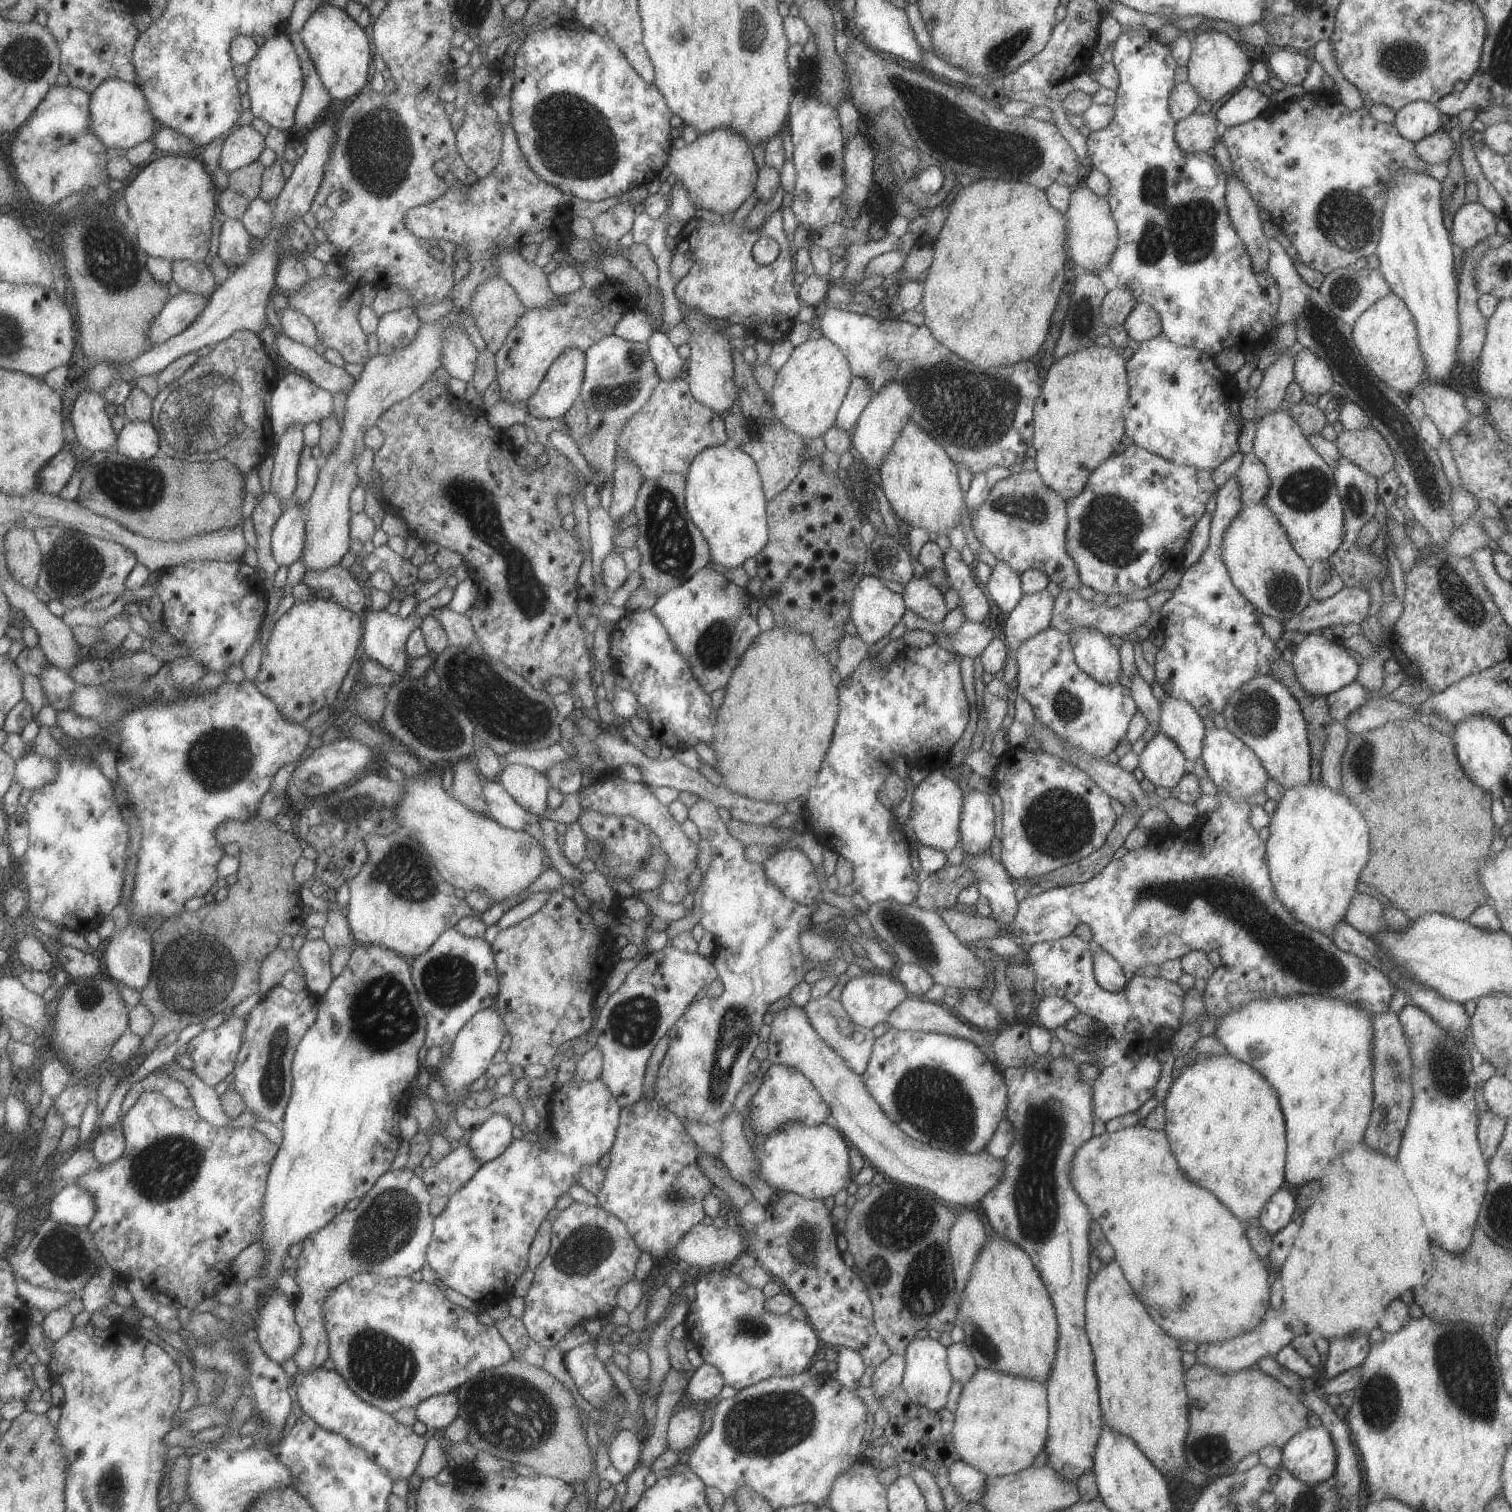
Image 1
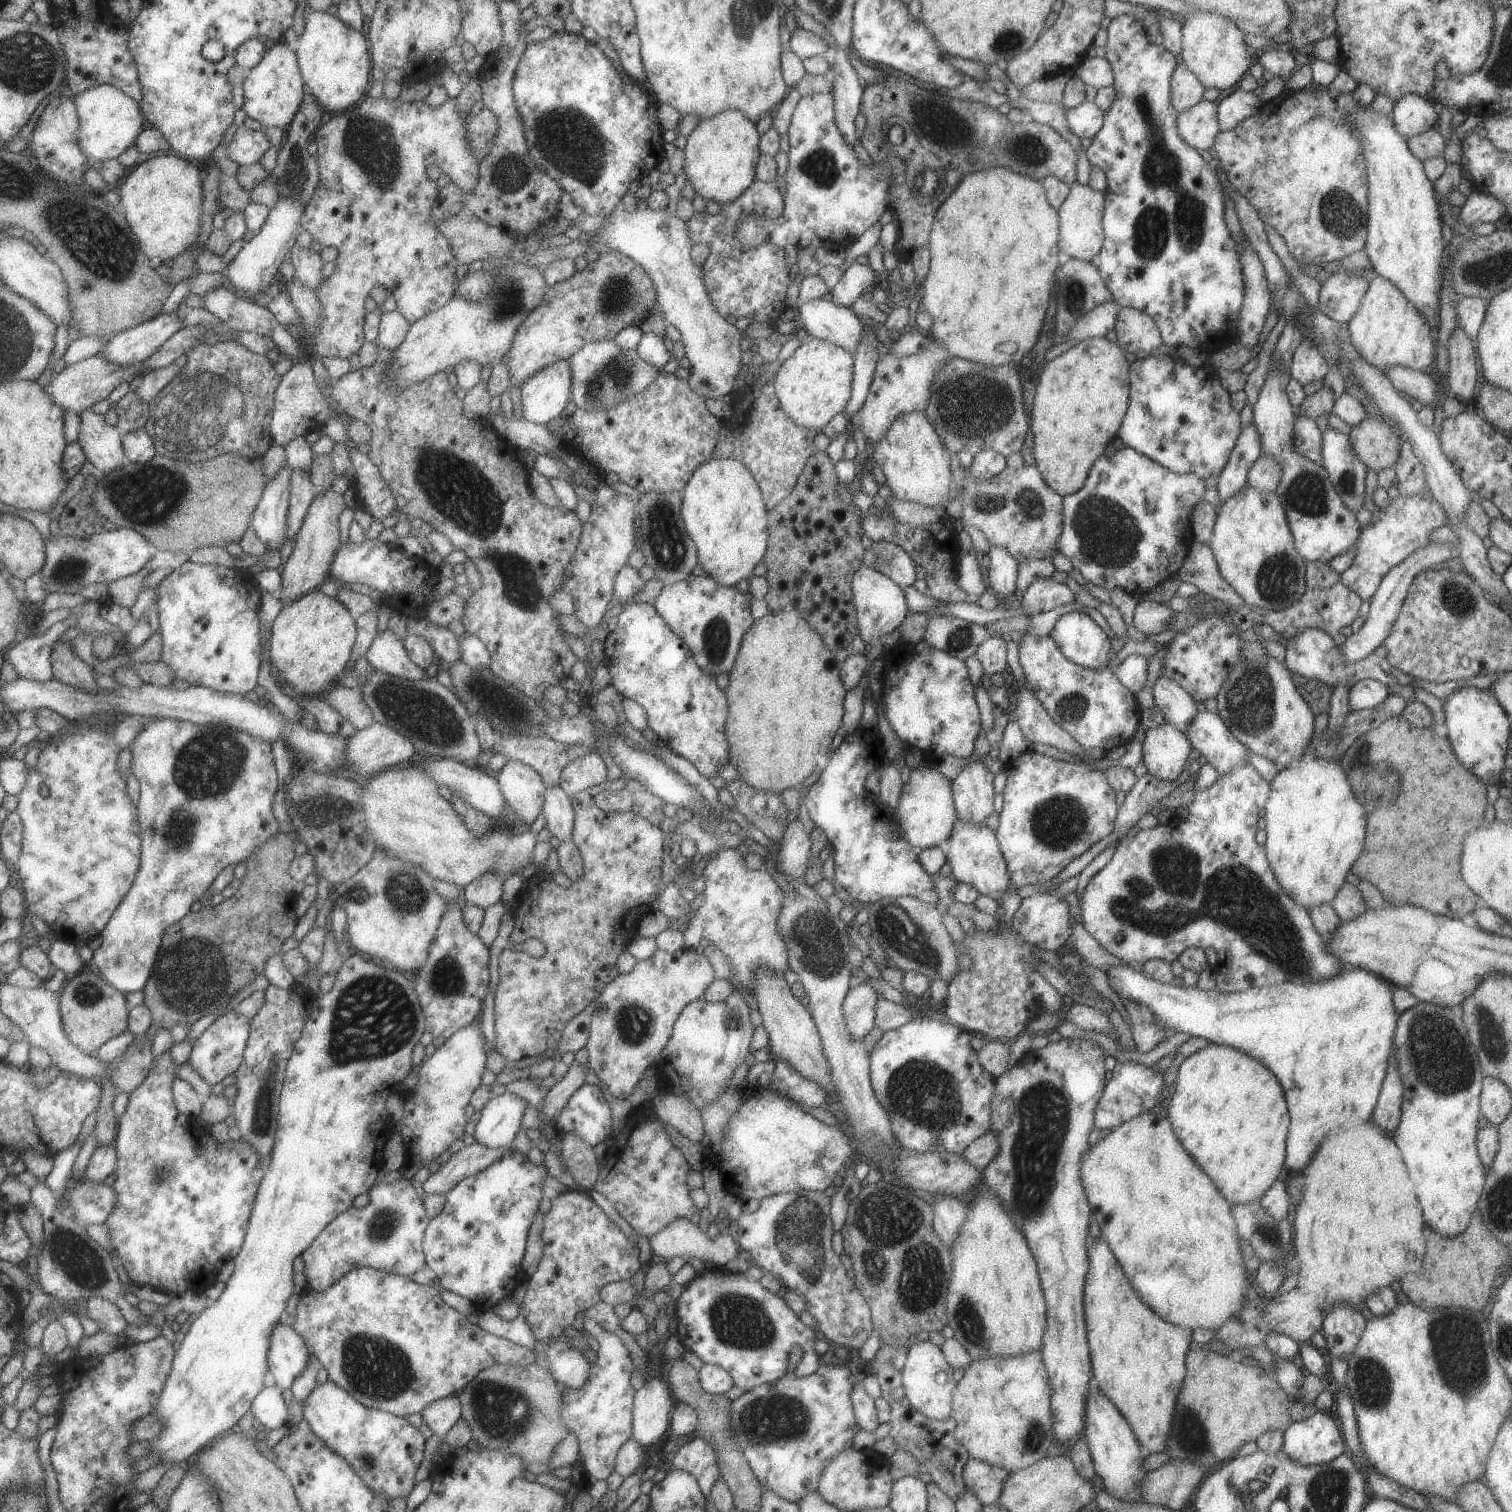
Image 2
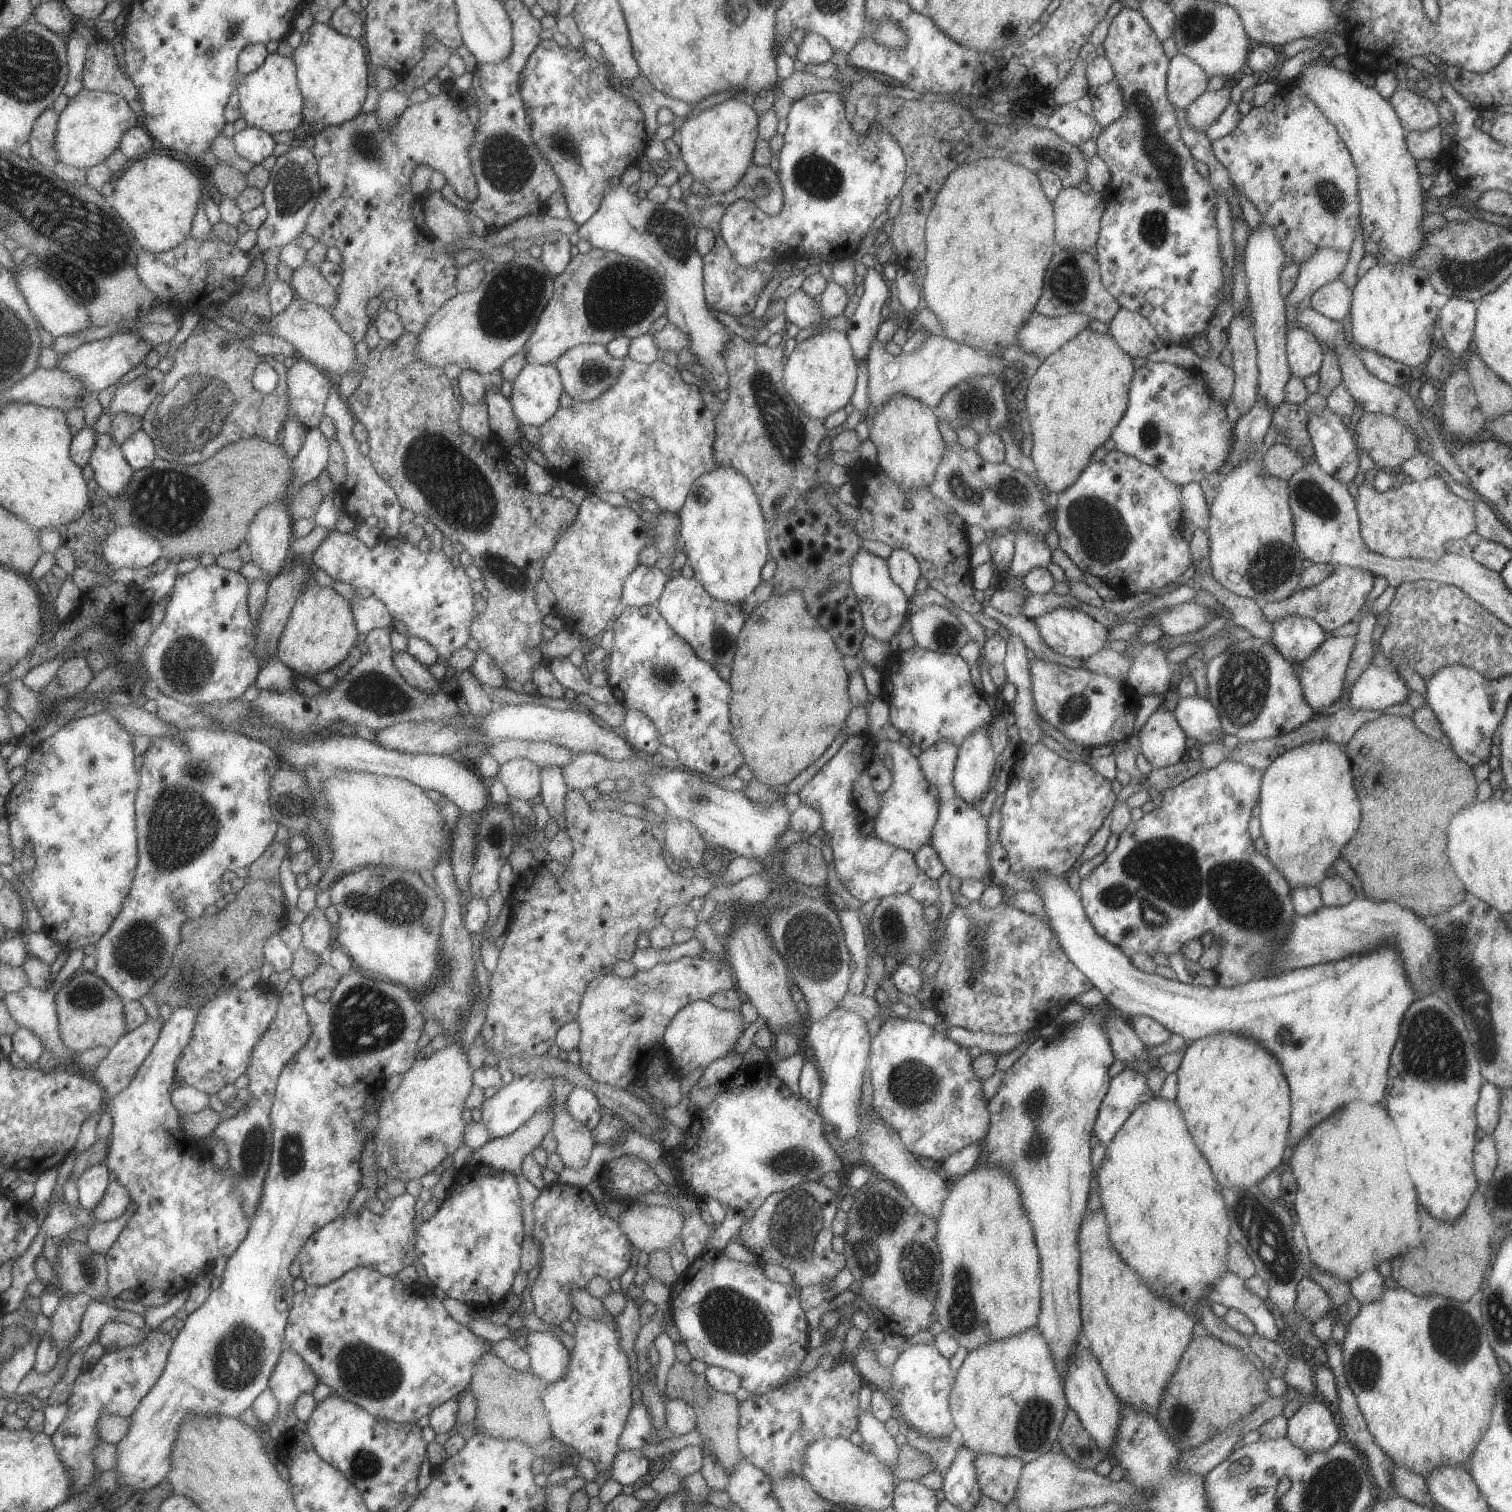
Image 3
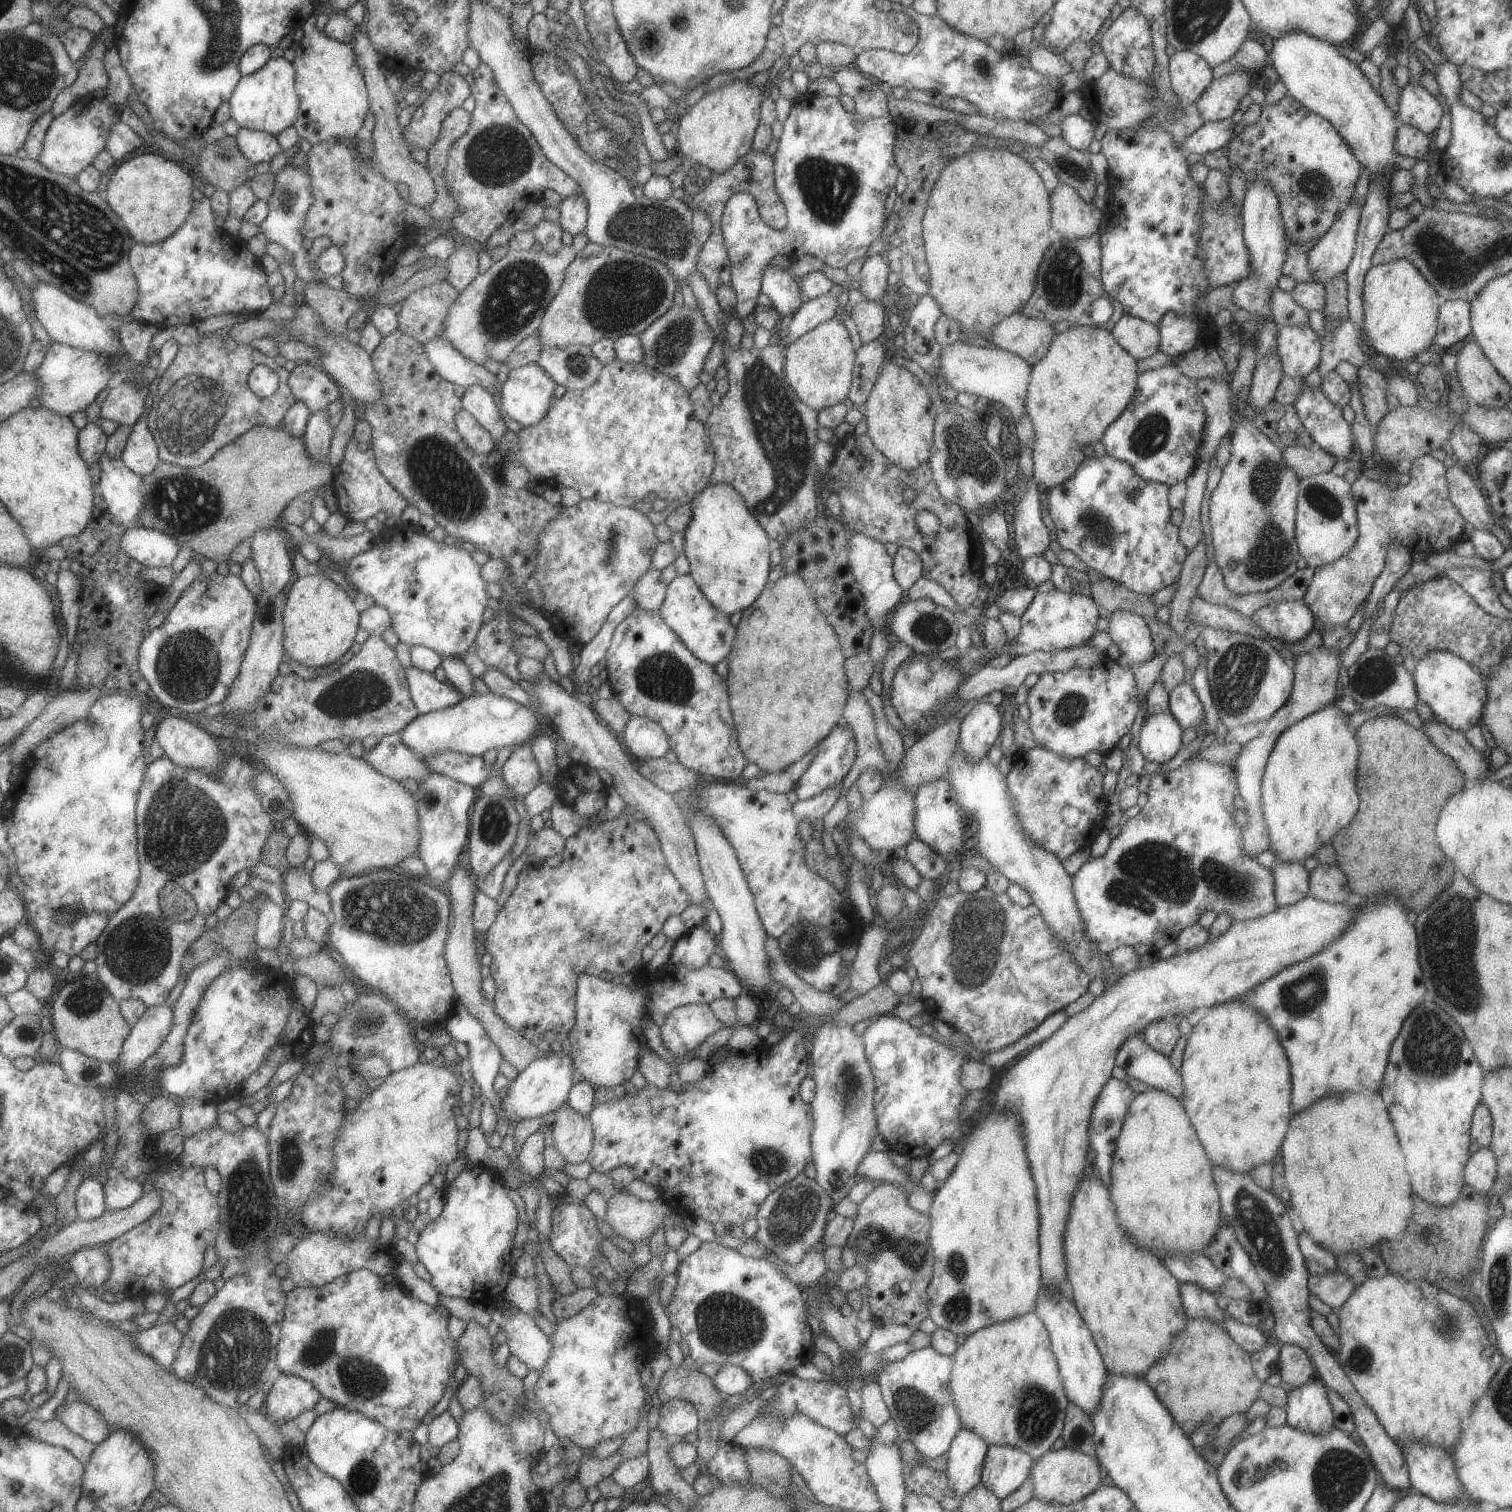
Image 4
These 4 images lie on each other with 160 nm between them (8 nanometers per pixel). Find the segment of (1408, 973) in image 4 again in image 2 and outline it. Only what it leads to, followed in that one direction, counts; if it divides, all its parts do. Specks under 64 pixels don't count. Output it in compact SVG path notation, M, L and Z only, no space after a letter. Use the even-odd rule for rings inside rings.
M1122 963L1105 974L1121 1000L1125 997L1147 1006L1164 1022L1166 1029L1243 1051L1269 1069L1279 1083L1288 1107L1289 1124L1284 1150L1285 1168L1289 1172L1301 1172L1309 1164L1329 1130L1339 1128L1341 1131L1371 1118L1386 1073L1388 1056L1394 1050L1392 1040L1398 1015L1390 993L1392 984L1385 979L1360 968L1344 966L1338 975L1323 982L1282 982L1236 993L1220 993L1210 984L1183 988L1159 983L1132 964L1125 966Z

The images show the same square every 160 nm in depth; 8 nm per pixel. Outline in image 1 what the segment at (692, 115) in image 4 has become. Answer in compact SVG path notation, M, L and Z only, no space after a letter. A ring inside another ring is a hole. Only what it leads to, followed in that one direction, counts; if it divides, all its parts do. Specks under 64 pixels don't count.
M715 129L699 135L691 144L670 150L666 166L686 188L694 208L705 208L719 215L738 215L754 199L758 171L749 143L729 129Z

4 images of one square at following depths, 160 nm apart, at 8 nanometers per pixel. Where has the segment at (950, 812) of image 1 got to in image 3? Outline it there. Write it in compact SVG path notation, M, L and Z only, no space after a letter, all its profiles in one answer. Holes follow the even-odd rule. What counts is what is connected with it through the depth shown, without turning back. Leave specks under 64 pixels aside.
M899 741L877 743L877 751L888 754L893 762L892 785L879 796L880 808L873 820L873 832L883 842L906 850L912 855L930 842L931 831L938 817L937 787L924 776L918 759L911 756L908 749Z

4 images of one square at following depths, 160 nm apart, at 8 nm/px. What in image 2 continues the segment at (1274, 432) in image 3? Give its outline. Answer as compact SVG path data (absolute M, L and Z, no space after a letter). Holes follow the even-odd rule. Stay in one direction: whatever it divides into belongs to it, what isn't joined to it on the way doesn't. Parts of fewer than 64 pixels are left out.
M1296 416L1293 425L1293 444L1296 453L1321 464L1322 432L1316 422L1307 417Z

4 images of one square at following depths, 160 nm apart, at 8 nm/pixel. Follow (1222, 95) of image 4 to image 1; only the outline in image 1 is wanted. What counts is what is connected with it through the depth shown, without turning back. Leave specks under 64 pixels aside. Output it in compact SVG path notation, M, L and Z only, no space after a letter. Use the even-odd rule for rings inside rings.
M1191 113L1175 123L1174 139L1184 153L1206 151L1215 144L1225 129L1208 113Z

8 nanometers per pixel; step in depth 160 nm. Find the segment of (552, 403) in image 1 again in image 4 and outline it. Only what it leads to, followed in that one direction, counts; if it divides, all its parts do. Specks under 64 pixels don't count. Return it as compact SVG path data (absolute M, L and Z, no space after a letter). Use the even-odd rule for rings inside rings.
M535 363L511 369L503 385L499 386L499 409L523 427L533 426L547 414L555 385L556 382Z

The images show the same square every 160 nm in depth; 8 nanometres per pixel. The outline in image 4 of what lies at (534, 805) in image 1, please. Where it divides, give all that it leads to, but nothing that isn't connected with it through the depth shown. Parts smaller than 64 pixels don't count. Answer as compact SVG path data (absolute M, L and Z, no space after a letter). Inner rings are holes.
M528 744L516 747L499 771L509 788L509 796L517 800L522 799L540 783L538 764Z

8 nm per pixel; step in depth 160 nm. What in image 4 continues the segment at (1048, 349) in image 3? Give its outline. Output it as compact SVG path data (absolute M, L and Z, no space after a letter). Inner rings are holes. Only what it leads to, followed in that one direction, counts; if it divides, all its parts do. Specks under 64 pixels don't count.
M1017 312L996 324L986 340L991 340L995 347L1020 356L1032 366L1043 358L1050 340L1056 335L1051 325L1046 320L1029 318Z

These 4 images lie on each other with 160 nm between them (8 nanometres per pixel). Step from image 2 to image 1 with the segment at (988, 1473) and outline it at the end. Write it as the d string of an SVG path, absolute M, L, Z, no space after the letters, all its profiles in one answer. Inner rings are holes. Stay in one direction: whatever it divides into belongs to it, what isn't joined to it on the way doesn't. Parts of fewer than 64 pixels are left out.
M959 1460L948 1468L947 1478L961 1500L968 1503L977 1503L984 1491L984 1480L987 1477Z

